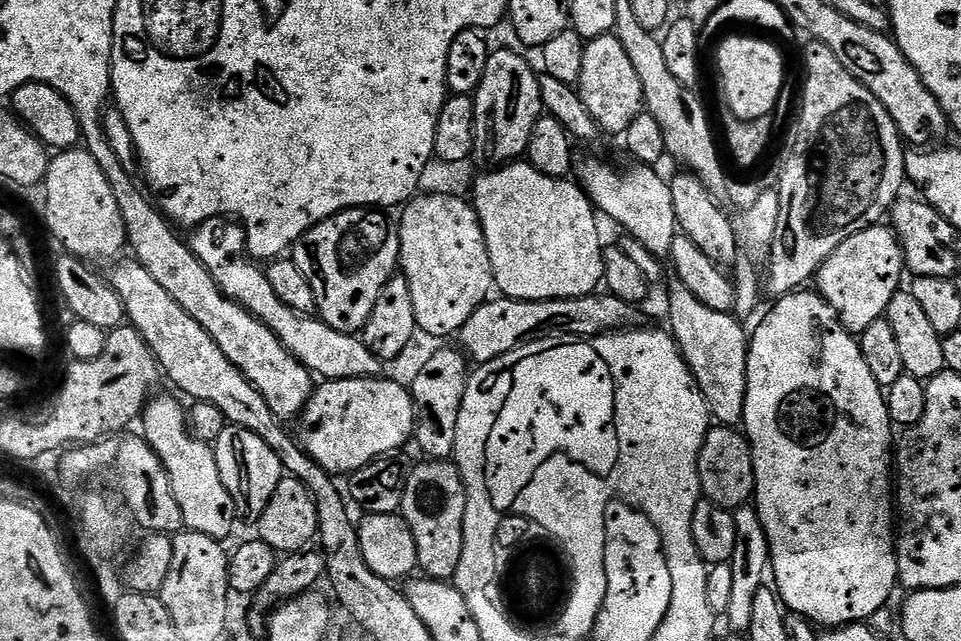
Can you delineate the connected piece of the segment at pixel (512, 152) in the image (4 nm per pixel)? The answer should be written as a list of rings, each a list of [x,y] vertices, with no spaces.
[[[500,48],[489,55],[486,62],[486,74],[482,74],[482,82],[474,93],[474,122],[476,123],[475,159],[480,159],[484,166],[503,166],[519,161],[527,153],[532,131],[540,121],[544,112],[544,103],[540,93],[540,76],[528,65],[524,56],[511,52],[508,48]]]

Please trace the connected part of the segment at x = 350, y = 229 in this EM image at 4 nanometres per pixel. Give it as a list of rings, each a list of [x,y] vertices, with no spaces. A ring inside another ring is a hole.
[[[347,208],[315,224],[290,249],[290,259],[306,274],[306,282],[314,290],[319,319],[334,330],[363,333],[382,286],[397,275],[400,234],[384,216],[374,208]]]

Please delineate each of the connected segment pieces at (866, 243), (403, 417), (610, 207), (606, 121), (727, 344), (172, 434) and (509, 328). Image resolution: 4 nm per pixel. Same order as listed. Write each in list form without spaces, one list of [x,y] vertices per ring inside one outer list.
[[[873,226],[846,238],[814,277],[815,291],[836,311],[845,332],[859,334],[870,322],[881,319],[890,306],[890,298],[901,291],[900,279],[906,276],[904,252],[891,227]]]
[[[390,378],[324,380],[299,417],[300,447],[333,474],[353,474],[384,456],[399,453],[416,431],[416,404],[411,391]]]
[[[592,160],[584,168],[582,187],[588,193],[588,199],[603,215],[605,212],[614,223],[621,224],[629,237],[642,242],[652,256],[664,262],[672,255],[678,225],[672,185],[656,171],[652,166],[632,166],[629,172],[620,173],[614,165],[604,160]]]
[[[614,34],[599,36],[585,43],[578,91],[590,118],[594,118],[597,129],[601,133],[609,132],[616,138],[623,137],[630,122],[634,122],[634,118],[645,111],[644,87],[642,82],[638,82],[634,62],[630,62],[622,42],[618,42]]]
[[[672,282],[668,288],[668,324],[681,356],[708,403],[711,419],[720,426],[739,425],[746,410],[748,381],[750,336],[747,331],[744,333],[745,325],[732,312],[710,310],[679,282]]]
[[[159,396],[149,399],[144,406],[142,435],[144,441],[158,454],[162,466],[166,466],[166,474],[170,474],[174,496],[178,498],[178,506],[182,506],[184,527],[189,532],[206,534],[221,542],[227,541],[232,527],[238,524],[238,517],[234,498],[230,498],[230,490],[226,490],[222,474],[218,474],[213,445],[193,433],[186,408],[174,397]]]
[[[593,294],[561,300],[510,300],[489,299],[481,308],[474,310],[458,333],[459,347],[469,361],[477,365],[497,360],[510,350],[521,348],[535,340],[572,336],[576,340],[589,340],[595,336],[606,336],[609,332],[639,330],[645,327],[644,308],[626,302],[611,294]]]

